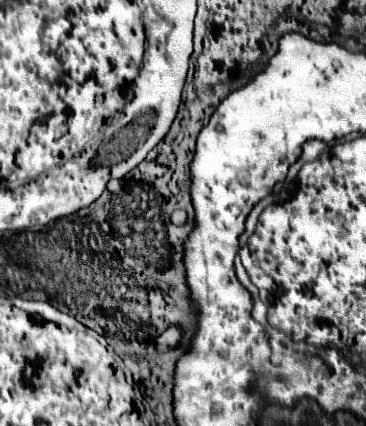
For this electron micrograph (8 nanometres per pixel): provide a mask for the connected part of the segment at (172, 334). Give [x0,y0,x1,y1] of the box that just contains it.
[155,325,183,351]

